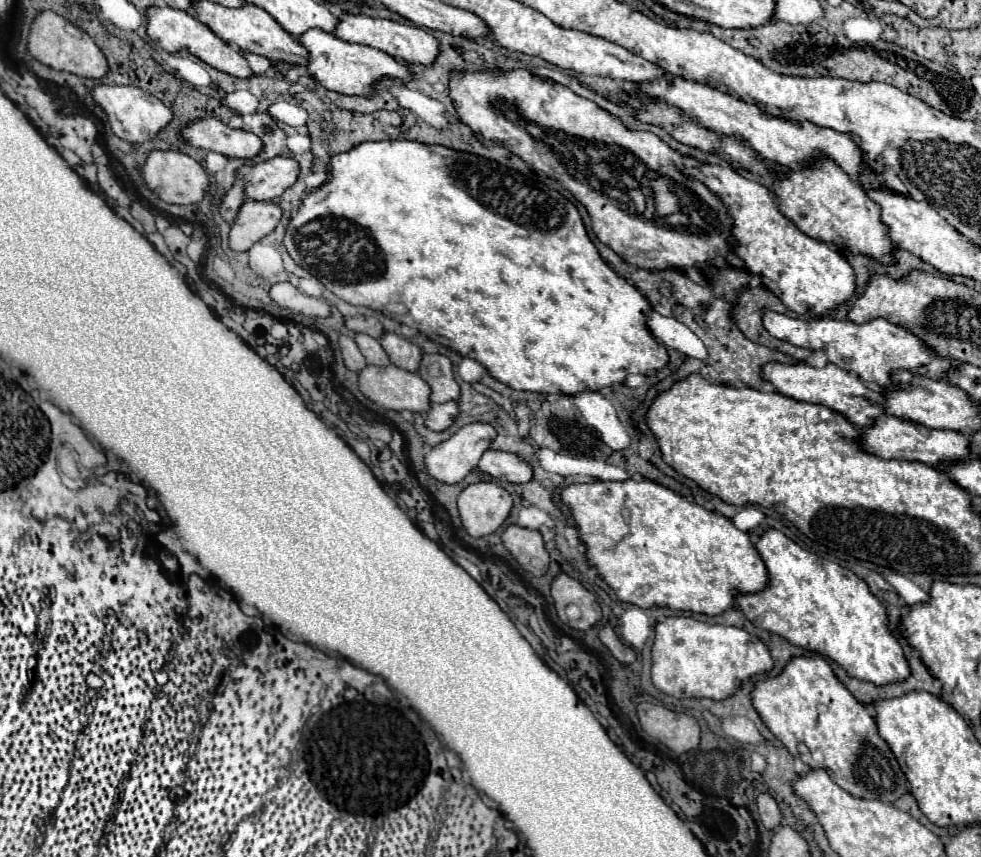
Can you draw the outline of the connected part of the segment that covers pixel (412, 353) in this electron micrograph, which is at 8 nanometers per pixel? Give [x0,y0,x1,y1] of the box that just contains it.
[381,333,423,373]

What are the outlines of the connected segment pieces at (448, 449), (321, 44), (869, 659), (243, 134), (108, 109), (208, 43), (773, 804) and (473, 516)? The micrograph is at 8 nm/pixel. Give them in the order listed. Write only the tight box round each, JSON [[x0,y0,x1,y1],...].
[[425,423,497,483],[297,29,411,95],[735,529,911,685],[181,117,263,159],[93,85,173,143],[147,7,253,79],[757,793,781,829],[457,481,513,537]]

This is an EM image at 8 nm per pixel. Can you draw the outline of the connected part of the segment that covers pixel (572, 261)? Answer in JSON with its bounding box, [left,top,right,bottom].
[285,139,667,395]

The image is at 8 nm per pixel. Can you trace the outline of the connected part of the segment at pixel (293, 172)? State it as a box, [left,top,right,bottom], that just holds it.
[239,157,301,201]

